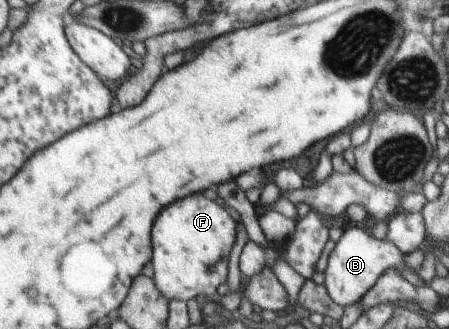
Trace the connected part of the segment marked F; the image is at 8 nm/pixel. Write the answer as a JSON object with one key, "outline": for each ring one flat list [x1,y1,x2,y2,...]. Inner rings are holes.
{"outline":[[204,195,186,197,172,203,156,217,152,227,153,280,158,291,168,300,182,300,205,296,217,299,218,287,226,282,228,257,236,237,235,221,222,205]]}

